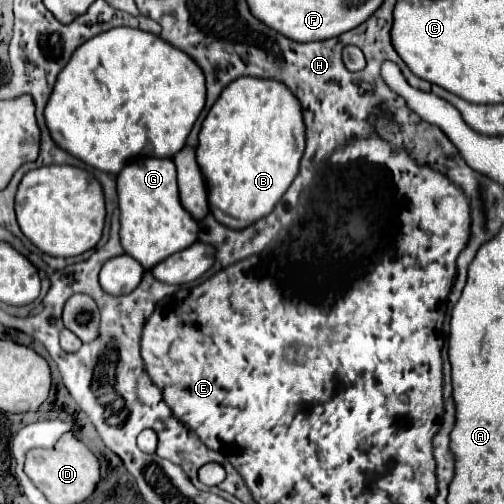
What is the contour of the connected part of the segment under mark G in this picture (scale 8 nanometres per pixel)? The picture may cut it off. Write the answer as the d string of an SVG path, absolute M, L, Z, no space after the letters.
M143 157L123 167L123 171L117 175L117 199L121 247L127 255L143 263L145 269L151 269L155 263L187 249L197 241L199 225L179 203L173 159Z

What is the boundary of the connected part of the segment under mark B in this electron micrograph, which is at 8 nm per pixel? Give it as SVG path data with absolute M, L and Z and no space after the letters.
M241 77L229 83L207 113L197 145L211 215L229 229L245 229L267 217L299 171L305 127L299 103L283 83Z

